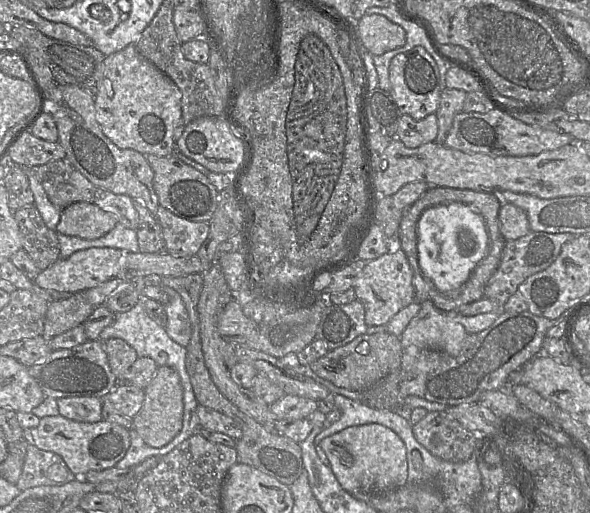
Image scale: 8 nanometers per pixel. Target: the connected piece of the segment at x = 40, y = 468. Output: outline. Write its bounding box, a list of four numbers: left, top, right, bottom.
[16,444,80,491]

